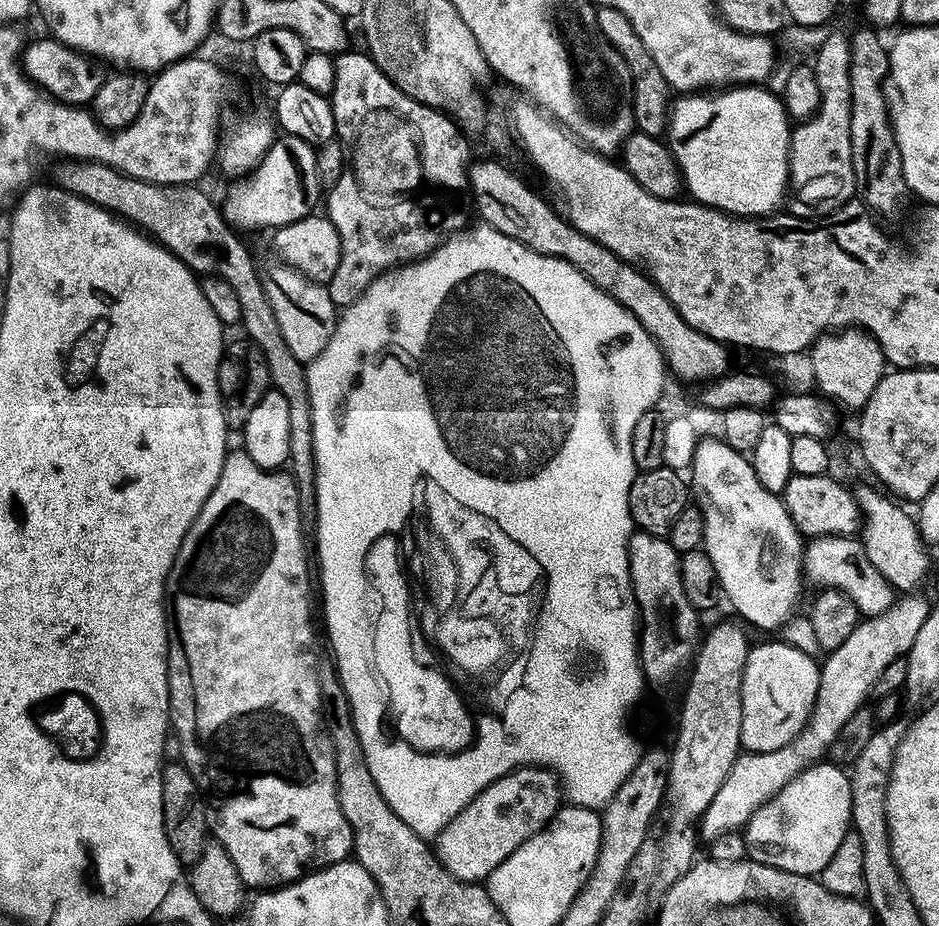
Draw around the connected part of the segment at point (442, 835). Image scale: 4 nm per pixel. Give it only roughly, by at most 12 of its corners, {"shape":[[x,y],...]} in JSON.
{"shape":[[515,768],[434,837],[454,878],[484,882],[562,807],[559,776]]}

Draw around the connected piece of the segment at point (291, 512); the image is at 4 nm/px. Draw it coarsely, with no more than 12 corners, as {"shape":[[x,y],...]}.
{"shape":[[243,450],[166,581],[168,711],[249,889],[349,859],[300,495]]}

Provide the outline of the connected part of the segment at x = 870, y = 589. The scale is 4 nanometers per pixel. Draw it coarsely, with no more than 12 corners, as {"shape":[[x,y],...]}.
{"shape":[[814,536],[802,576],[838,588],[861,617],[892,605],[894,589],[859,539]]}

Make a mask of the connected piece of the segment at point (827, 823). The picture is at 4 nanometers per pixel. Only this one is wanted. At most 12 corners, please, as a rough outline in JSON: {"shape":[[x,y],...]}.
{"shape":[[800,772],[744,827],[749,859],[817,875],[851,829],[847,773]]}

